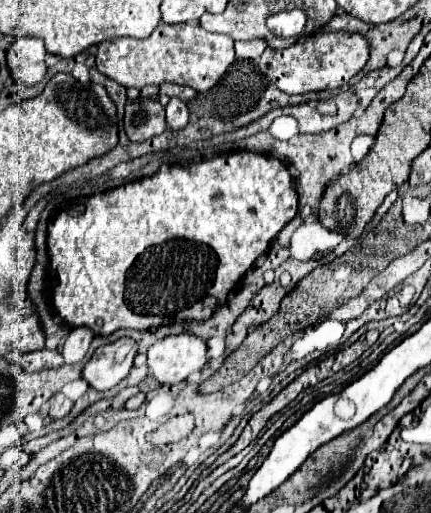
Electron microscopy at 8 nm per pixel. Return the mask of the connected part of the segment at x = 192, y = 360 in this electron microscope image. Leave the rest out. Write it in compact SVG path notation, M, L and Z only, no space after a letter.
M189 332L167 336L149 348L149 374L161 384L179 384L199 372L205 362L205 342Z

